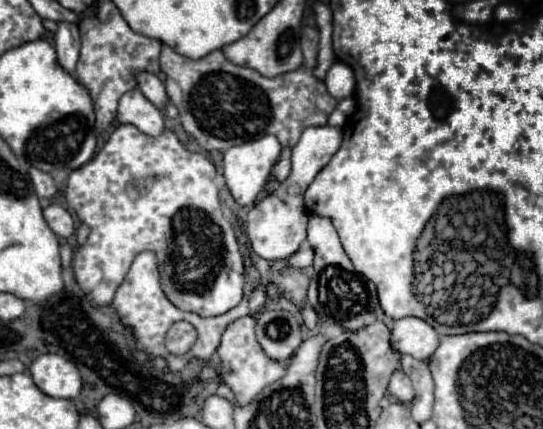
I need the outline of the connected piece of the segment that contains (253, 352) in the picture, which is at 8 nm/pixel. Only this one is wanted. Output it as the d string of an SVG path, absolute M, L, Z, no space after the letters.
M251 315L235 319L223 331L223 337L221 337L221 343L217 349L219 359L221 359L221 379L231 387L231 391L235 395L235 403L239 407L249 405L265 387L269 387L271 383L275 383L277 379L281 379L287 373L287 367L283 363L265 355L265 351L261 349L259 341L255 337L255 325L257 325L257 319Z

